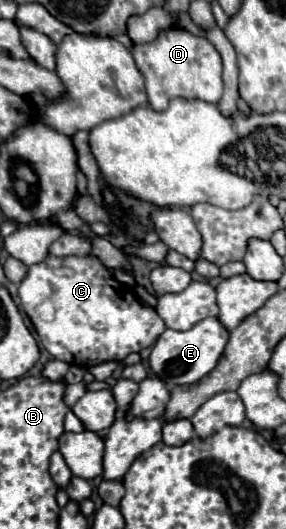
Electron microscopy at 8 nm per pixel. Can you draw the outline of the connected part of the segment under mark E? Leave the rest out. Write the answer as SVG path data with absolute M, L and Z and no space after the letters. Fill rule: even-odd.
M204 318L186 332L164 330L162 336L158 336L158 340L150 352L150 368L170 388L174 384L194 384L216 368L226 344L228 344L228 338L230 338L230 332L220 324L218 318Z

